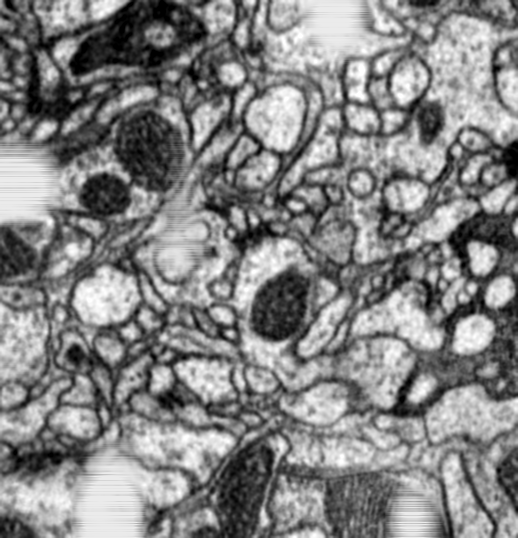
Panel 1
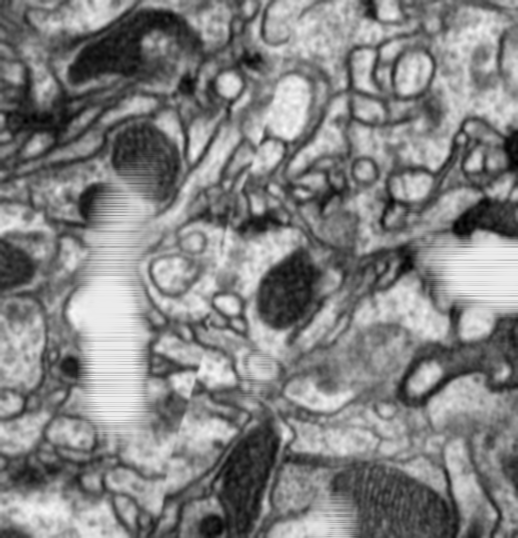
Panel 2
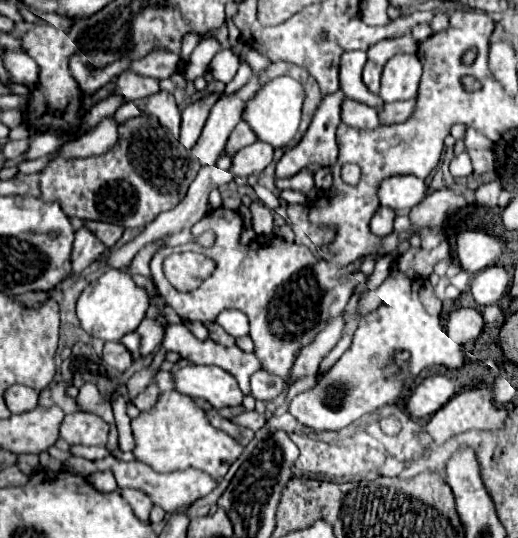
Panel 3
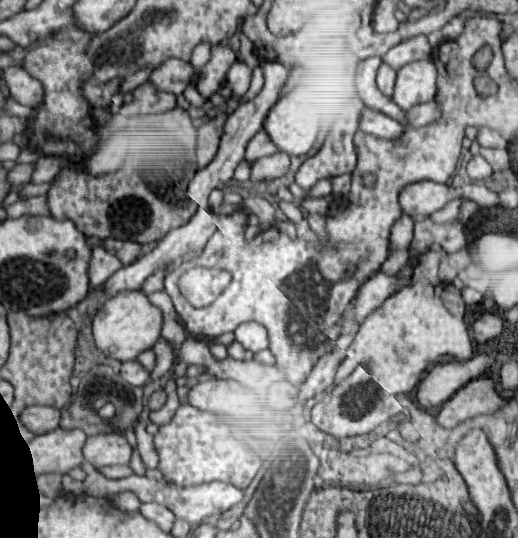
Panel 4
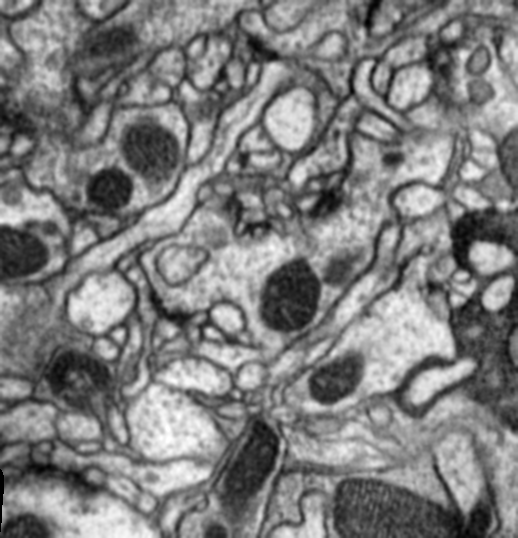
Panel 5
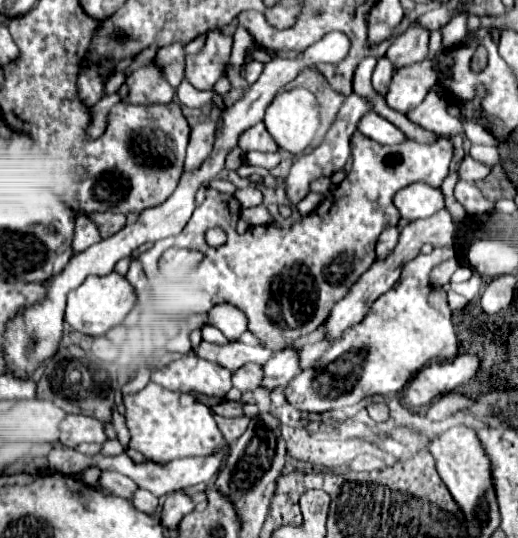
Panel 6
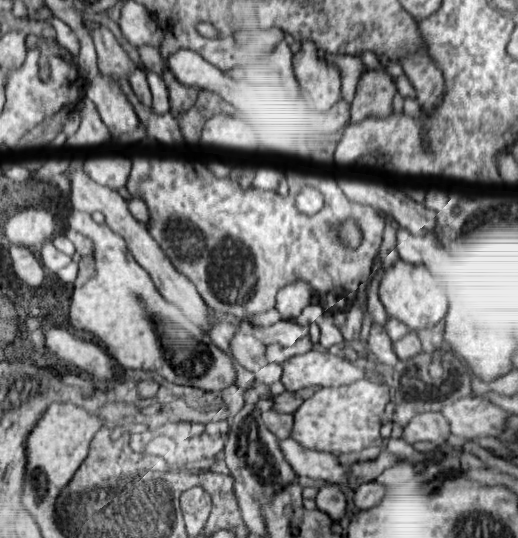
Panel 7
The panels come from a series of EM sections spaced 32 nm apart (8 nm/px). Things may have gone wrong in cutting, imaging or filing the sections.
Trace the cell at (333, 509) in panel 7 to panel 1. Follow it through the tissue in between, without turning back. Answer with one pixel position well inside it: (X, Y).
(157, 537)

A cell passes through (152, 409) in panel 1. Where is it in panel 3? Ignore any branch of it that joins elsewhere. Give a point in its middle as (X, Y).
(143, 402)

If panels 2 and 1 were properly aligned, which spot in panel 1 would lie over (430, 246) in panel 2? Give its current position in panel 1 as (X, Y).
(426, 257)

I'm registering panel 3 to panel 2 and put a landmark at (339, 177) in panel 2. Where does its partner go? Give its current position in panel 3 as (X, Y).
(326, 181)

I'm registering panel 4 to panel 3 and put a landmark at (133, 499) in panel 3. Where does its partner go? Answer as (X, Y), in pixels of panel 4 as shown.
(157, 516)

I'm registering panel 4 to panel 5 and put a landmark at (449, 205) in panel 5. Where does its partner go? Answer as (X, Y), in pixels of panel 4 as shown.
(459, 202)

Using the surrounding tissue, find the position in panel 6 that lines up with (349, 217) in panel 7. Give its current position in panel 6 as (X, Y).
(176, 250)

